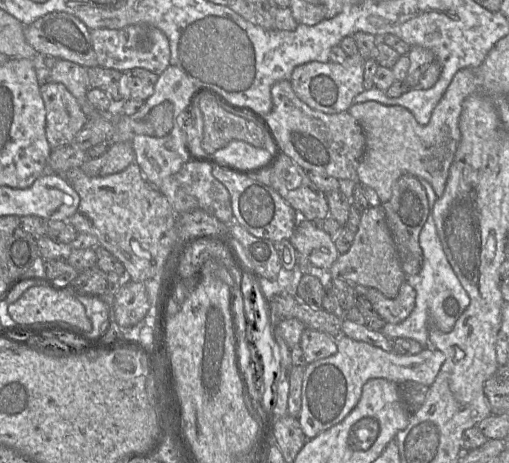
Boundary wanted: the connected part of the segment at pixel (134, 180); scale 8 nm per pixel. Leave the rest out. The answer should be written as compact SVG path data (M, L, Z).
M134 162L124 170L103 176L87 176L80 167L61 176L80 196L79 206L67 220L78 233L94 235L99 245L112 253L134 282L161 275L165 262L177 243L177 215L168 199L150 184Z

